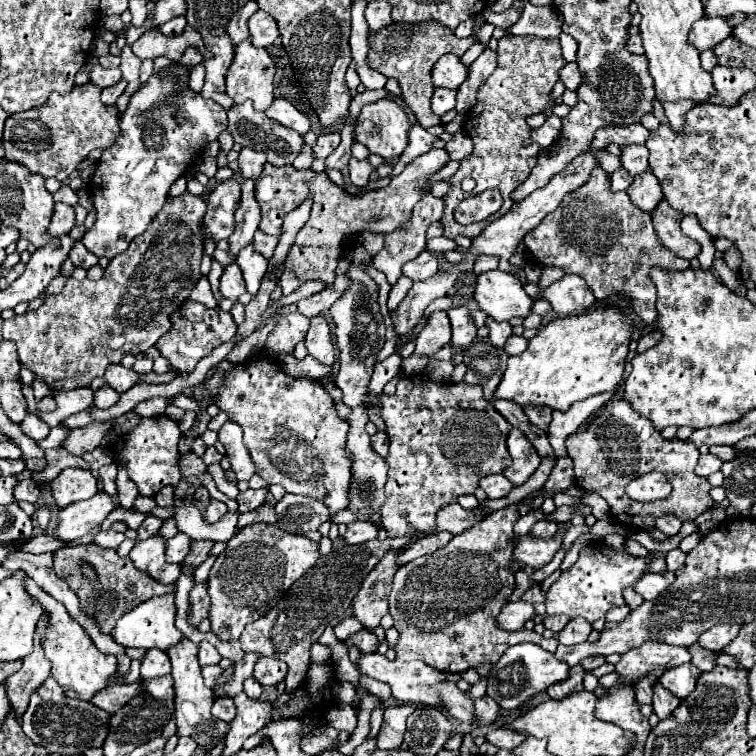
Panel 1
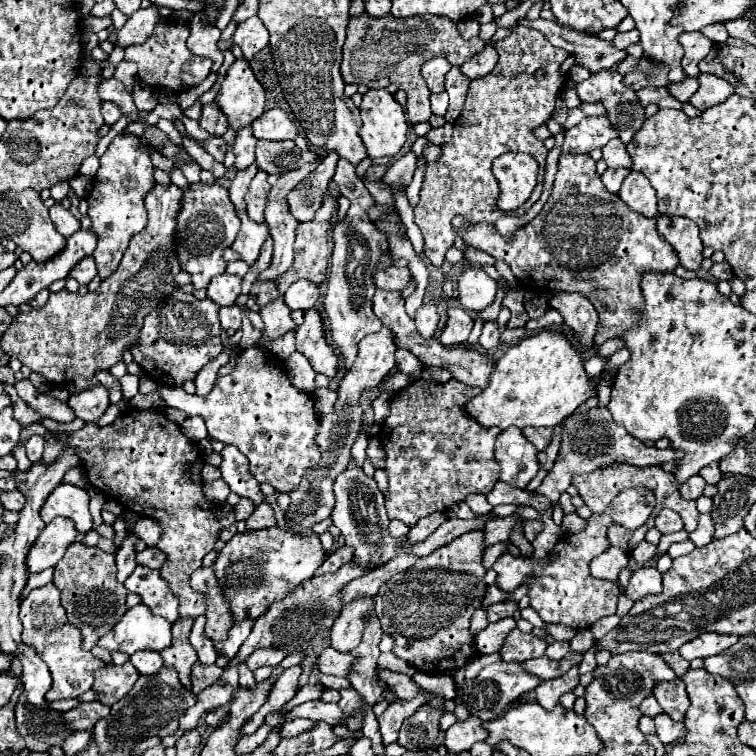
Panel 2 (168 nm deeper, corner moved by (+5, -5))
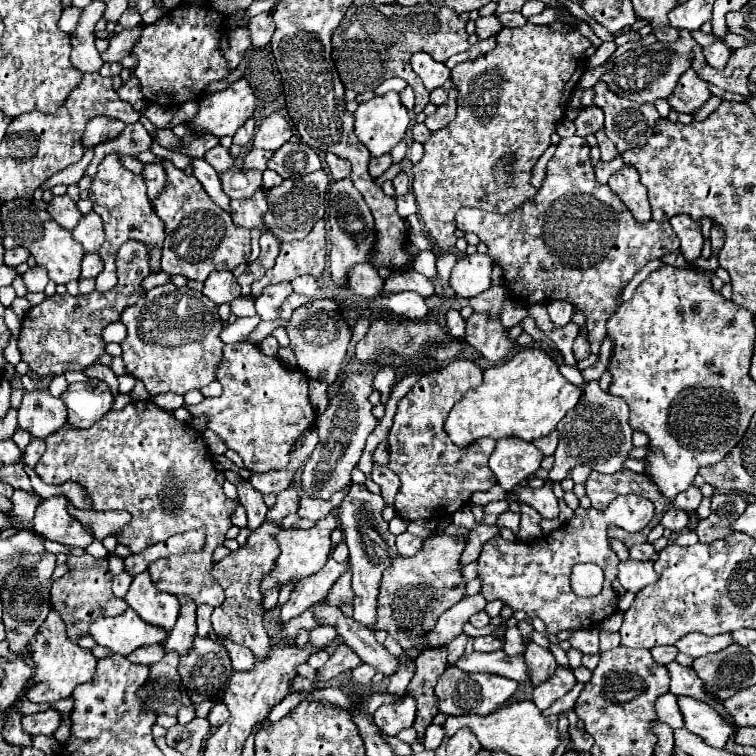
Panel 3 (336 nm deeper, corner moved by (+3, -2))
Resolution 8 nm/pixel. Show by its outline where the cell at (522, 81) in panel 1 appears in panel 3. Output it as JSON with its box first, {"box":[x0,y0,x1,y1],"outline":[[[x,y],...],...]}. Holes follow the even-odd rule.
{"box":[414,25,592,251],"outline":[[[532,25],[508,29],[504,27],[496,35],[496,49],[480,59],[460,63],[452,69],[452,81],[456,83],[458,95],[458,115],[456,119],[440,129],[424,143],[424,157],[414,165],[414,195],[418,201],[418,215],[424,223],[426,233],[438,251],[452,251],[456,245],[456,223],[454,215],[462,207],[478,207],[494,213],[512,213],[522,207],[524,201],[536,195],[536,187],[530,185],[532,171],[540,159],[540,155],[550,145],[550,135],[556,131],[556,123],[564,117],[566,103],[576,89],[584,69],[586,59],[584,51],[592,45],[586,37],[582,37],[576,29],[570,31],[552,31],[548,25]],[[504,153],[514,153],[514,181],[512,187],[498,187],[494,183],[492,165]]]}

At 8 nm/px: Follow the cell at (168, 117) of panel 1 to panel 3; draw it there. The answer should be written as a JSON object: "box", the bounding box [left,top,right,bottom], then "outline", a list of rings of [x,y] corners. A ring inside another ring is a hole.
{"box":[90,153,164,291],"outline":[[[110,153],[98,165],[98,175],[90,187],[90,201],[94,205],[94,211],[102,217],[104,233],[106,233],[106,241],[98,249],[102,261],[104,261],[104,269],[96,277],[96,291],[108,291],[116,285],[116,253],[118,253],[120,245],[128,239],[136,239],[136,241],[146,243],[152,249],[152,255],[150,255],[151,271],[161,271],[164,223],[160,217],[156,217],[156,213],[150,207],[150,199],[146,195],[146,183],[142,179],[142,175],[134,175],[132,171],[124,169],[120,157],[116,153]]]}

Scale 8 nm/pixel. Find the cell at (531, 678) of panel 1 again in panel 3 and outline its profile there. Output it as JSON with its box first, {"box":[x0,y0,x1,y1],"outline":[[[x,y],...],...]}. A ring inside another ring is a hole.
{"box":[436,665,518,715],"outline":[[[448,665],[444,675],[436,683],[436,697],[440,699],[438,707],[446,715],[490,715],[492,711],[500,709],[510,695],[518,689],[518,681],[512,681],[508,677],[492,675],[492,673],[466,673],[454,665]]]}

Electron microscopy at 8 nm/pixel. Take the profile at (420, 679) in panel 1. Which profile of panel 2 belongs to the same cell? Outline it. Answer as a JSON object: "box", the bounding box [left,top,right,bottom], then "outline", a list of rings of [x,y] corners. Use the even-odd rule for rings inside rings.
{"box":[318,648,354,676],"outline":[[[324,648],[318,656],[318,670],[322,674],[334,674],[334,676],[346,676],[350,662],[354,658],[350,654],[340,654],[334,648]]]}

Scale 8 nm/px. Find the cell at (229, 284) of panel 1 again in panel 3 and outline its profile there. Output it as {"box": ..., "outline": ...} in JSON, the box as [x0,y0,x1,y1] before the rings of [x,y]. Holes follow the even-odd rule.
{"box":[202,271,240,305],"outline":[[[214,271],[206,281],[202,293],[216,305],[230,303],[240,297],[240,285],[230,271]]]}

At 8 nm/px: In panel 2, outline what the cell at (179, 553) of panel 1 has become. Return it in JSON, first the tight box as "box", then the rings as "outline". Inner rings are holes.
{"box":[136,546,167,568],"outline":[[[148,546],[144,552],[136,554],[136,564],[148,566],[148,568],[160,568],[166,558],[167,556],[164,552],[158,550],[156,547]]]}

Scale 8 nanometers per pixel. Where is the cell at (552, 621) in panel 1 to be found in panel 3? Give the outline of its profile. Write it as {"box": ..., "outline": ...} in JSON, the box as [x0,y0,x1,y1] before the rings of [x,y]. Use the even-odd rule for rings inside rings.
{"box":[568,629,598,653],"outline":[[[576,629],[570,633],[568,641],[582,653],[598,653],[598,629]]]}

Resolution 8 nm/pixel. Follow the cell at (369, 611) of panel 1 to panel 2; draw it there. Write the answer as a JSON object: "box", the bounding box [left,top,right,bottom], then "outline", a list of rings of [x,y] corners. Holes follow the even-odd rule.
{"box":[330,596,374,652],"outline":[[[364,596],[354,602],[350,602],[346,608],[342,608],[340,618],[334,620],[332,634],[330,634],[330,646],[338,652],[350,652],[358,646],[362,640],[364,630],[364,616],[374,608],[374,598]]]}

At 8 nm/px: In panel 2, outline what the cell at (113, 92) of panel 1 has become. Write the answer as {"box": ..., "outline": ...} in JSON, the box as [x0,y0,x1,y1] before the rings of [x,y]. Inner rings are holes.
{"box":[102,102,122,126],"outline":[[[104,102],[104,104],[102,104],[102,118],[104,118],[104,124],[112,126],[114,122],[118,122],[120,116],[122,116],[122,112],[118,110],[118,106],[112,106],[112,102]]]}

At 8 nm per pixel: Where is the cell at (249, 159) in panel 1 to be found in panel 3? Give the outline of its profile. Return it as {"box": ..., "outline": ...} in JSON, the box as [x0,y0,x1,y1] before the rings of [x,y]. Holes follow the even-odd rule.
{"box":[234,119,256,149],"outline":[[[248,119],[234,135],[234,145],[246,149],[250,143],[252,143],[252,137],[254,137],[254,127],[256,127],[256,121],[254,119]]]}

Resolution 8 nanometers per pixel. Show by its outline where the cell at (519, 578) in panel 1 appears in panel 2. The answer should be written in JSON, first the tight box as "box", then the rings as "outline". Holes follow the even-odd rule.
{"box":[470,608,488,636],"outline":[[[478,608],[478,610],[472,614],[472,620],[470,620],[470,634],[476,636],[476,634],[482,632],[486,626],[488,626],[488,620],[486,620],[486,608]]]}

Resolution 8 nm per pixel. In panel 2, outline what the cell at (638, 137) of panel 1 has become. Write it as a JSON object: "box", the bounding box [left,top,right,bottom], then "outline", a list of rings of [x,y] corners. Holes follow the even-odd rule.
{"box":[562,118,618,154],"outline":[[[584,118],[578,126],[566,130],[562,152],[588,154],[594,148],[602,148],[612,138],[618,138],[618,132],[606,122],[606,118]]]}

